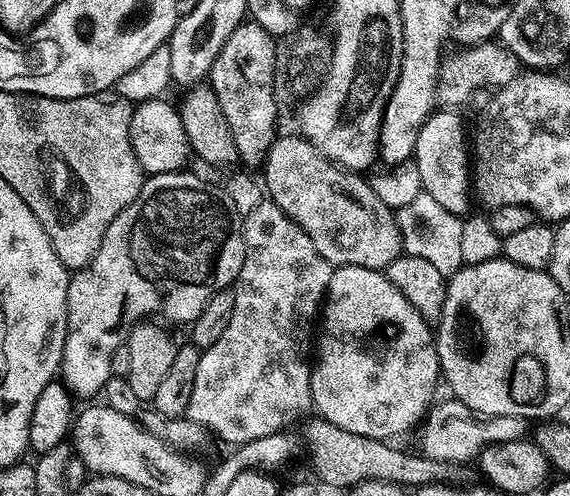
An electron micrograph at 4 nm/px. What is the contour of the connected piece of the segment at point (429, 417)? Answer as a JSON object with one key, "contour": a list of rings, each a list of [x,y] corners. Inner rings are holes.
{"contour":[[[454,400],[438,402],[426,413],[425,423],[422,425],[421,453],[425,458],[470,463],[478,459],[479,453],[486,446],[509,444],[509,440],[524,440],[528,437],[529,422],[521,416],[484,416],[475,414],[473,408]]]}

